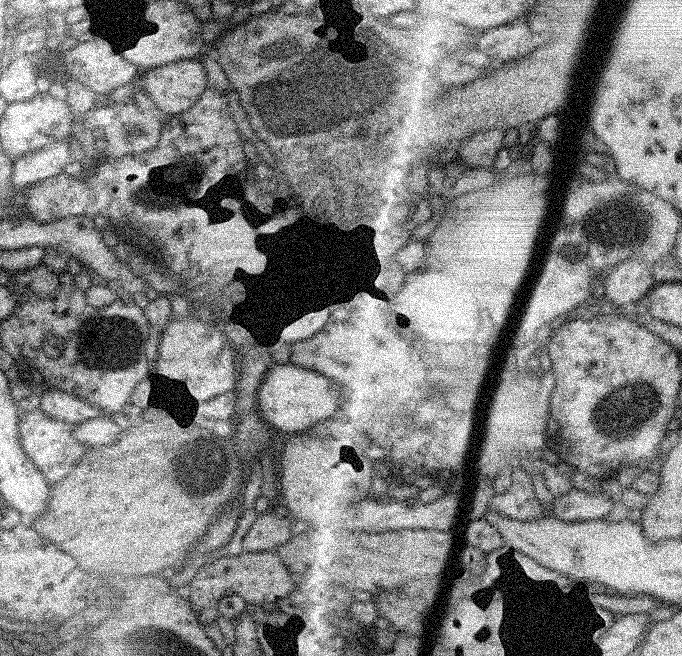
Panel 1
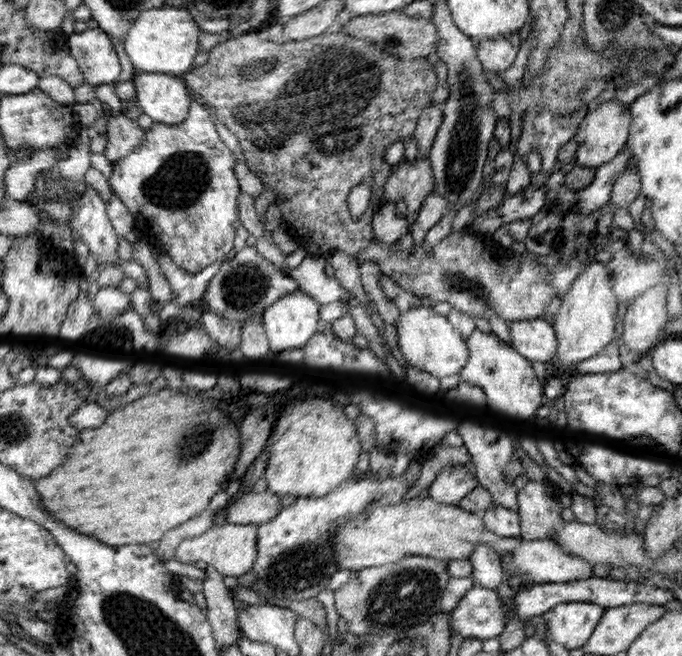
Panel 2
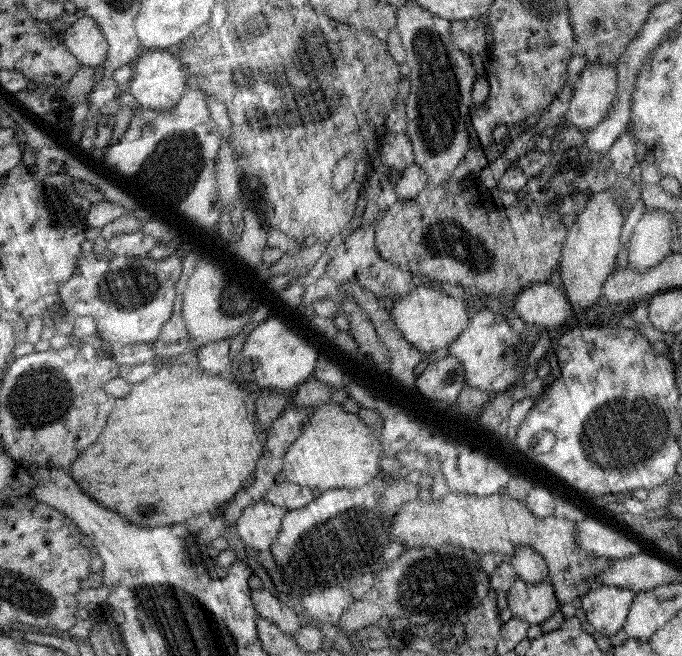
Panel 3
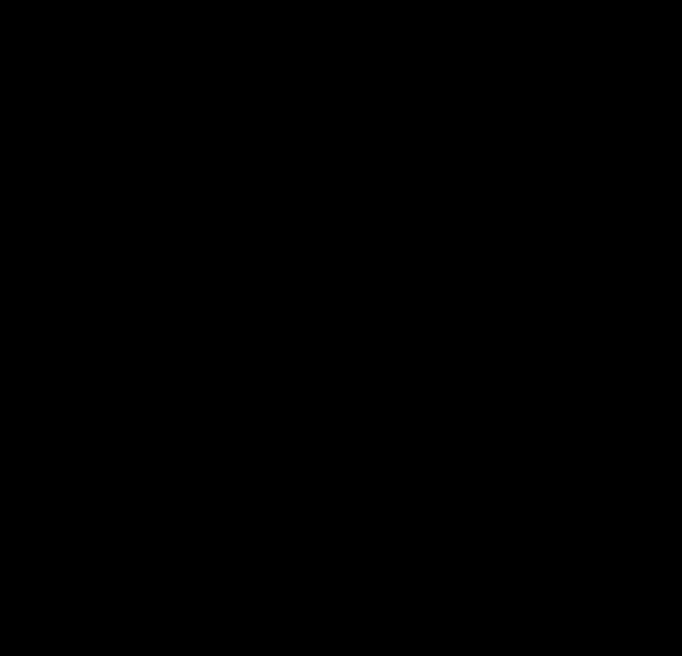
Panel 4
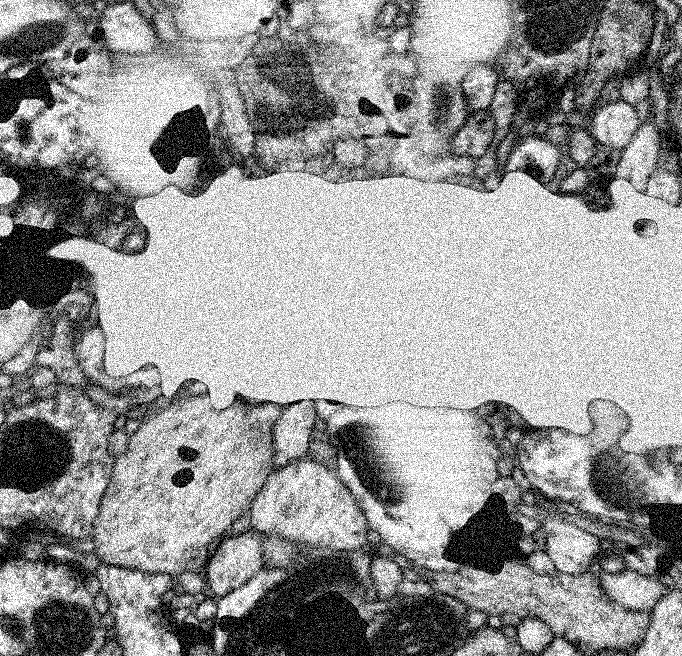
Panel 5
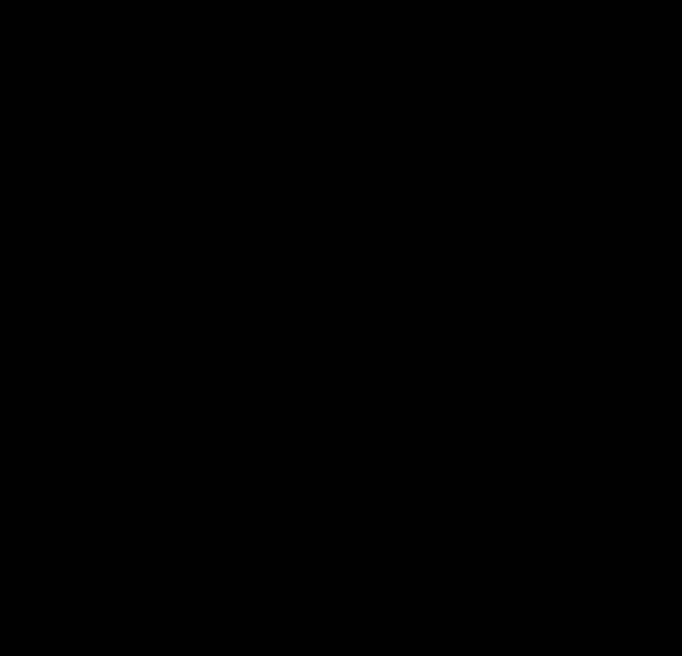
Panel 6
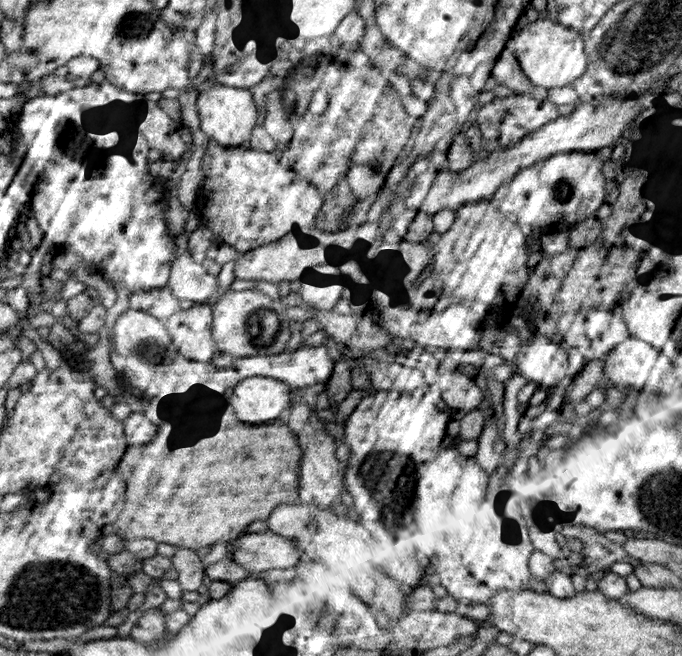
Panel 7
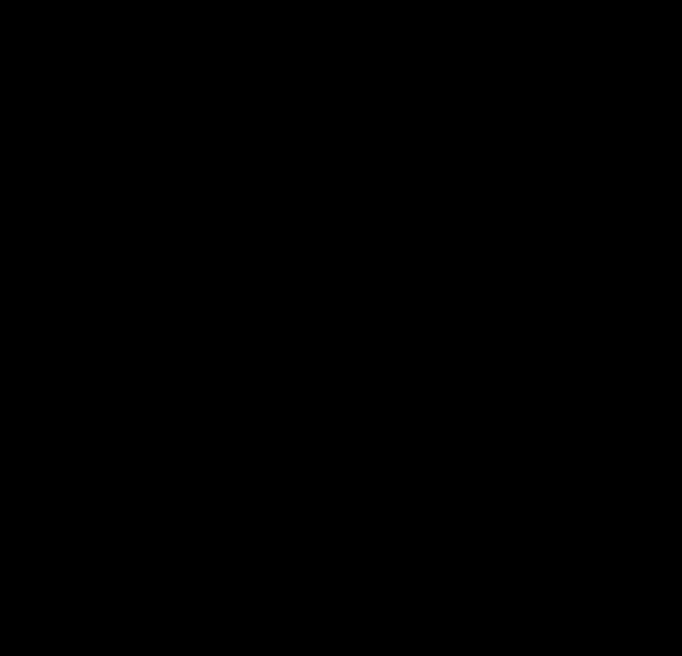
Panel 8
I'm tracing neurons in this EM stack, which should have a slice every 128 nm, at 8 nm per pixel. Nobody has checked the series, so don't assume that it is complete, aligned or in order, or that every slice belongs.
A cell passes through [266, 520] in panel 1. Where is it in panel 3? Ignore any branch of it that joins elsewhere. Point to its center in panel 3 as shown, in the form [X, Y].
[292, 498]

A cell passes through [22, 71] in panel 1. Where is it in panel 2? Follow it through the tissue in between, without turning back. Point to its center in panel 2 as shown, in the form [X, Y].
[12, 79]

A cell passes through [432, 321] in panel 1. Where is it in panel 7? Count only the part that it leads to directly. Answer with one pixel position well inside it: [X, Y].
[542, 364]

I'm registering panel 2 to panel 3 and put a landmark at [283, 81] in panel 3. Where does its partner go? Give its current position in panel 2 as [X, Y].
[292, 116]

